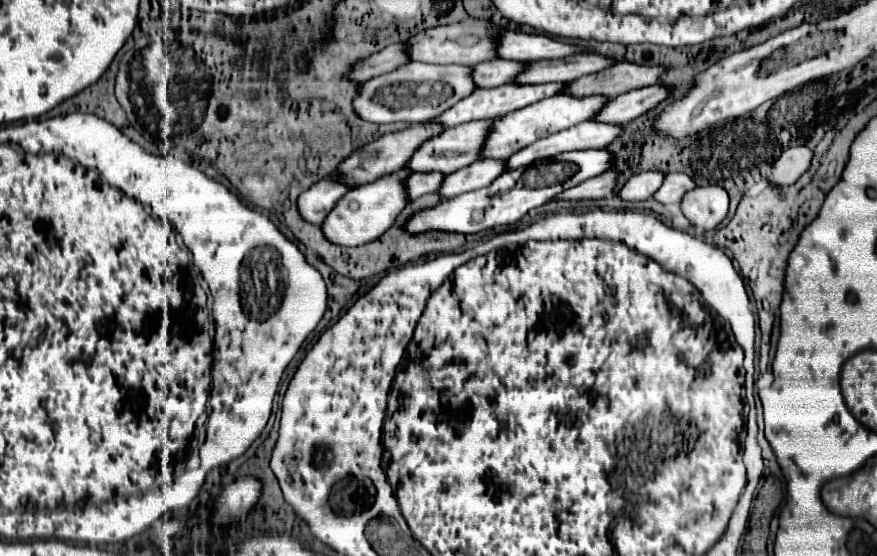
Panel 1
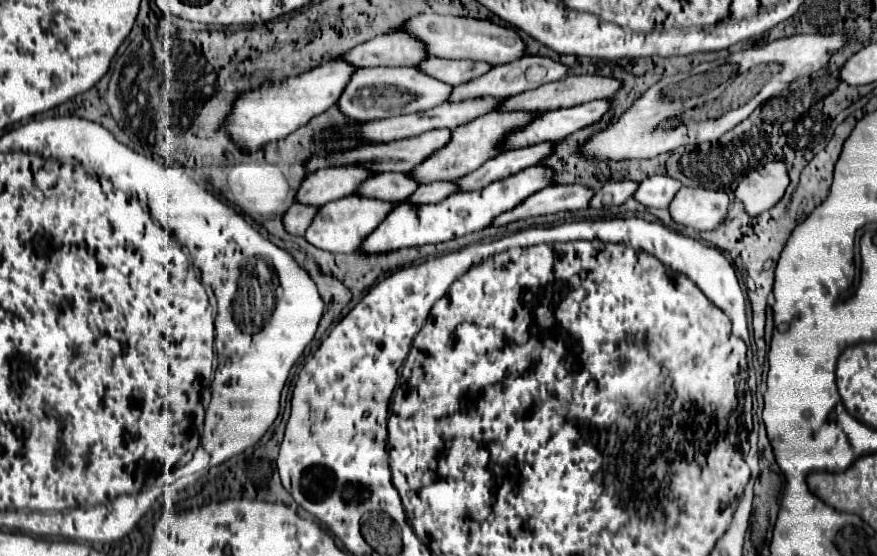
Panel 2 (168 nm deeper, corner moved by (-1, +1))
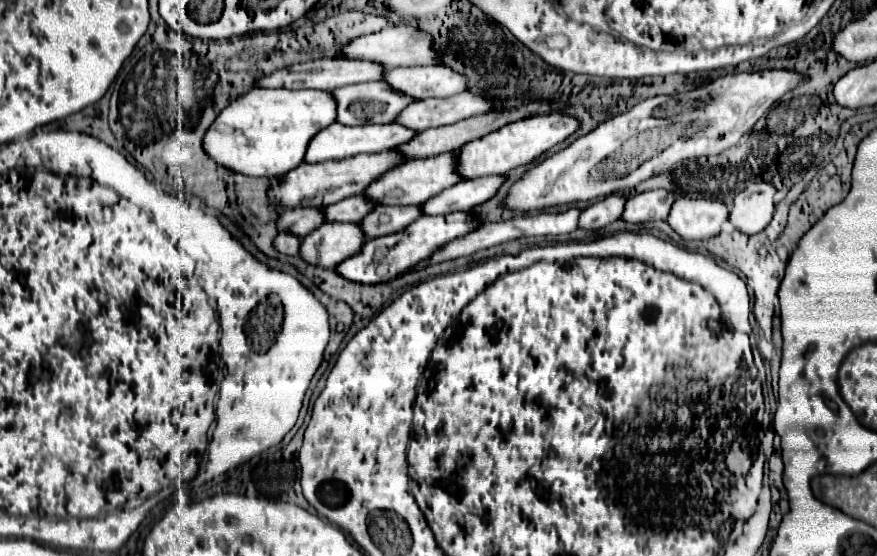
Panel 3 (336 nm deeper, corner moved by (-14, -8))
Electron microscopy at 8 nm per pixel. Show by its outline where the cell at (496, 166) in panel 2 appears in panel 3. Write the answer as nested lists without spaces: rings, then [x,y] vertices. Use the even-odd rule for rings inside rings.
[[[482,176],[474,180],[460,180],[458,184],[446,188],[442,194],[428,198],[420,206],[420,210],[426,216],[470,210],[472,206],[492,198],[502,182],[504,182],[504,176]]]

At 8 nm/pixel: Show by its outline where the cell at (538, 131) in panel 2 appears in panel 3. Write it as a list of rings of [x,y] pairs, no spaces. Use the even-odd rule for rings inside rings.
[[[558,112],[510,122],[506,126],[462,146],[456,156],[456,172],[464,180],[490,176],[490,174],[506,174],[508,170],[512,170],[516,166],[530,164],[540,154],[548,152],[552,146],[564,142],[576,128],[578,128],[578,122],[574,118],[570,118],[566,114],[558,114]]]

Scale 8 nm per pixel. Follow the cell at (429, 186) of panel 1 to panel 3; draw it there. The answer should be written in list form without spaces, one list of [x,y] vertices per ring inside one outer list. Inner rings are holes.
[[[360,194],[322,208],[322,214],[324,222],[360,222],[372,208],[374,204],[368,204],[366,198]]]

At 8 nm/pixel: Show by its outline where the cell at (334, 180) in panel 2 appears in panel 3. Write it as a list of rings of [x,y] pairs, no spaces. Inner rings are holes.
[[[292,208],[278,214],[276,228],[278,232],[288,232],[298,238],[304,238],[322,222],[324,218],[320,218],[320,208]]]

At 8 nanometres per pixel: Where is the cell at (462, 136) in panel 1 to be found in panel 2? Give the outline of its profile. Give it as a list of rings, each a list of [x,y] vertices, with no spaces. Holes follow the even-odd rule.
[[[435,129],[435,131],[427,131],[423,135],[417,137],[409,137],[409,139],[399,139],[399,141],[391,141],[391,143],[375,143],[375,145],[365,145],[363,149],[351,149],[351,153],[339,153],[339,157],[311,157],[307,169],[309,173],[313,173],[315,169],[321,169],[323,165],[339,165],[339,161],[371,161],[371,169],[375,169],[375,173],[385,173],[385,171],[413,171],[417,165],[421,165],[427,157],[431,157],[431,153],[443,149],[443,145],[447,145],[447,141],[451,141],[451,131],[449,129]]]

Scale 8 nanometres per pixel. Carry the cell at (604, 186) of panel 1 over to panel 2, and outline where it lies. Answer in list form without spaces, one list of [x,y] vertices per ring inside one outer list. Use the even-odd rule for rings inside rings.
[[[555,185],[553,189],[543,189],[535,195],[531,195],[523,205],[517,205],[513,213],[505,213],[503,217],[497,217],[493,225],[505,225],[511,221],[535,217],[535,215],[551,215],[557,211],[577,211],[589,207],[595,191],[587,185]]]

